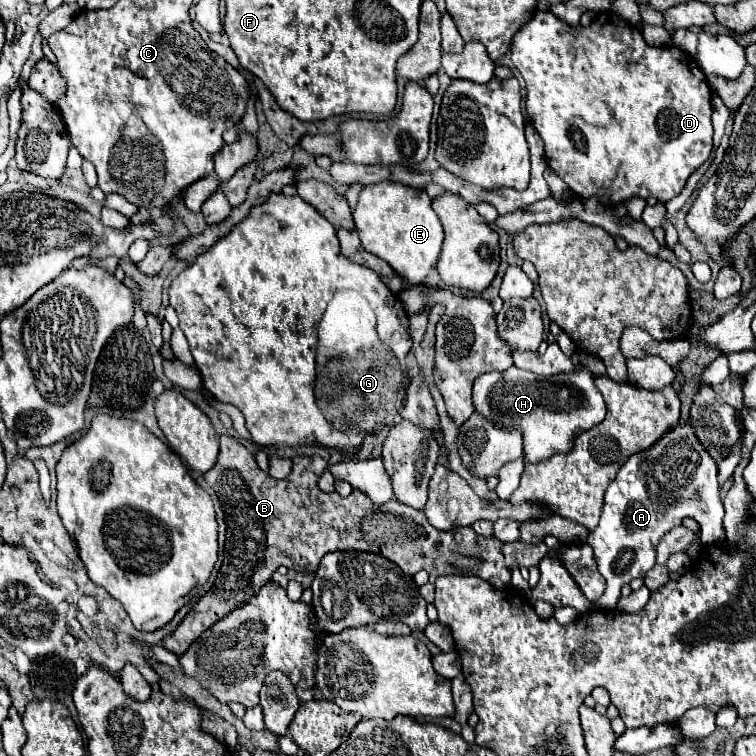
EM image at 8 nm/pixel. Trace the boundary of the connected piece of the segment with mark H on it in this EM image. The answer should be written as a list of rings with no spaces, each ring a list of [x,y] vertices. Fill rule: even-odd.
[[[573,361],[573,365],[575,371],[547,379],[513,365],[503,373],[485,373],[475,381],[475,411],[501,425],[519,425],[523,429],[523,455],[527,465],[545,461],[555,453],[571,451],[577,433],[599,425],[605,417],[605,401],[593,383],[591,371],[579,361]]]

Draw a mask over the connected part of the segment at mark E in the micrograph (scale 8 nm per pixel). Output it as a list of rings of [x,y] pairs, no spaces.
[[[393,181],[365,185],[359,193],[353,221],[363,249],[387,261],[403,279],[407,279],[407,285],[423,283],[435,267],[441,253],[443,227],[423,189],[413,189]]]

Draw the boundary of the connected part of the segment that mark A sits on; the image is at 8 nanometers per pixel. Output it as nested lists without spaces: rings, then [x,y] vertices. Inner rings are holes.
[[[689,421],[671,429],[671,433],[661,437],[651,449],[635,453],[607,487],[601,521],[587,537],[587,543],[595,553],[597,569],[607,583],[605,593],[595,605],[605,611],[615,609],[623,583],[631,583],[635,577],[645,577],[655,565],[655,545],[659,543],[659,537],[681,525],[685,517],[693,517],[701,523],[703,545],[723,545],[723,513],[717,463],[711,461],[703,445],[699,445]]]

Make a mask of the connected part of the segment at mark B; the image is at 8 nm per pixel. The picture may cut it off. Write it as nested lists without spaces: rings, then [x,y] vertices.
[[[223,435],[219,439],[219,457],[213,469],[205,473],[205,481],[215,489],[221,509],[225,513],[225,523],[227,523],[225,559],[217,575],[215,587],[209,589],[209,593],[205,593],[205,597],[181,621],[175,633],[163,641],[163,645],[169,651],[177,655],[185,653],[187,647],[203,631],[207,631],[215,621],[219,621],[219,617],[225,617],[227,613],[231,613],[231,609],[237,609],[239,605],[245,605],[249,597],[253,597],[267,581],[271,581],[271,575],[277,571],[279,565],[285,565],[287,569],[293,569],[299,573],[315,573],[315,569],[319,567],[319,561],[329,551],[373,551],[373,553],[387,557],[389,561],[395,561],[395,565],[399,565],[409,577],[413,577],[421,569],[425,569],[429,575],[435,575],[435,577],[475,575],[491,583],[495,589],[511,587],[513,567],[533,567],[533,565],[539,565],[539,561],[549,555],[545,543],[537,543],[537,545],[527,545],[521,541],[503,543],[497,537],[477,535],[473,527],[459,527],[455,531],[439,531],[427,521],[427,517],[423,517],[423,511],[411,509],[409,505],[403,505],[399,501],[387,501],[383,505],[375,505],[359,489],[353,489],[349,497],[341,497],[337,493],[325,493],[317,487],[317,481],[325,469],[327,469],[327,463],[321,457],[293,457],[293,469],[289,477],[277,481],[259,469],[253,453],[249,453],[237,439],[229,435]]]

